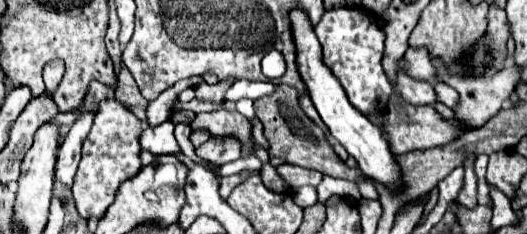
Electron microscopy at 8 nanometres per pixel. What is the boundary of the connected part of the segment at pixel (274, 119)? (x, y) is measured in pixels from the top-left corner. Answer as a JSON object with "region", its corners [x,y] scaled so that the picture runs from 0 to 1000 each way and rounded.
{"region":[[[528,363],[520,397],[486,423],[482,466],[486,466],[490,509],[501,526],[501,577],[512,611],[512,671],[531,671],[531,679],[543,679],[554,705],[569,705],[569,714],[581,714],[581,722],[600,722],[600,731],[611,731],[615,748],[672,774],[672,782],[683,782],[683,774],[698,765],[679,714],[672,714],[672,722],[660,714],[634,654],[630,620],[615,585],[615,560],[600,526],[592,526],[592,509],[569,457],[569,397],[558,372]]]}

